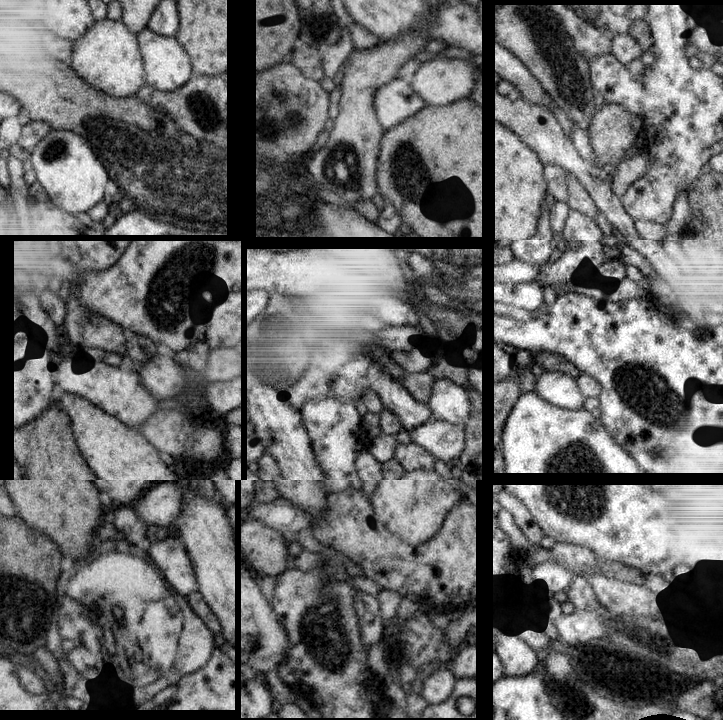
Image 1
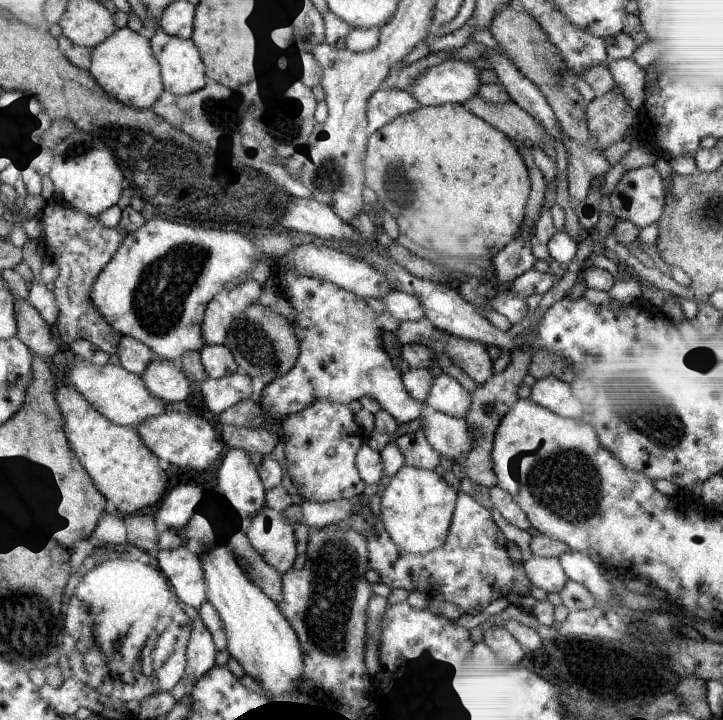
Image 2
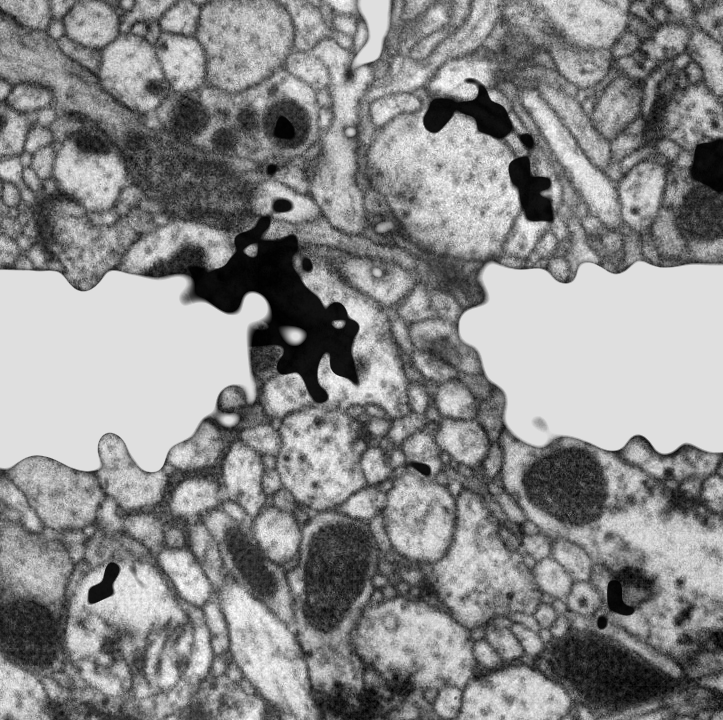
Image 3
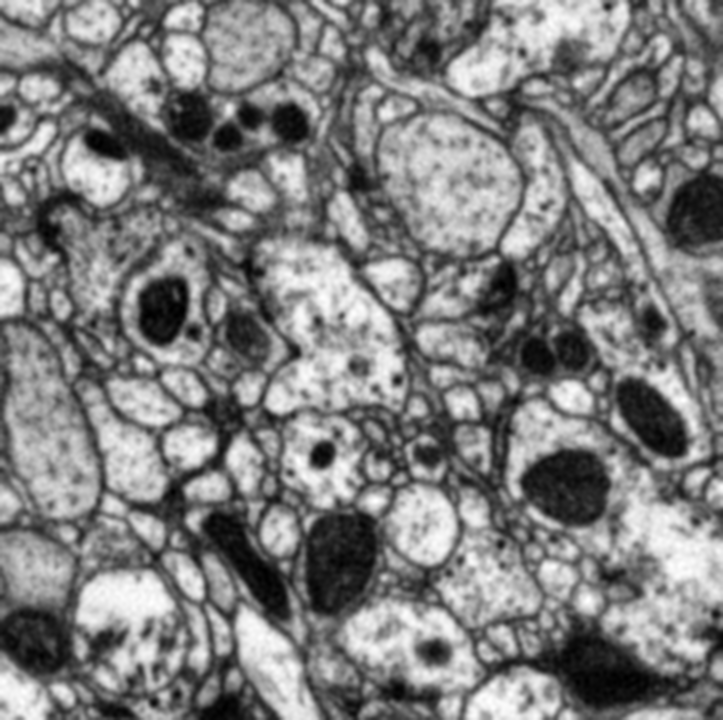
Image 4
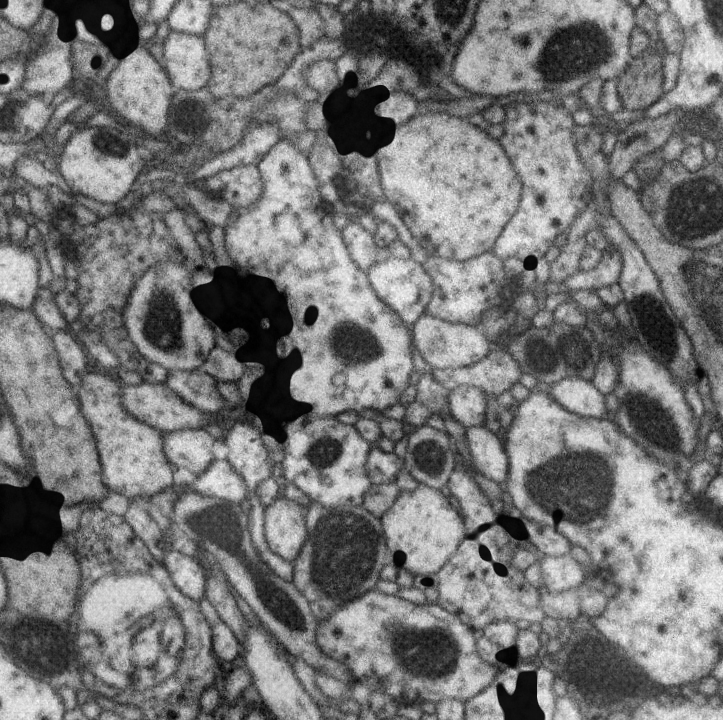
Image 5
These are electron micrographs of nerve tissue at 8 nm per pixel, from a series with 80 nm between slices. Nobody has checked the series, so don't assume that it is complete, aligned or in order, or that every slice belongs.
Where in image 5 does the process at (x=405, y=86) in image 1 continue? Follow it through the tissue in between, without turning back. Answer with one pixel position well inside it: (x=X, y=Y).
(x=394, y=109)

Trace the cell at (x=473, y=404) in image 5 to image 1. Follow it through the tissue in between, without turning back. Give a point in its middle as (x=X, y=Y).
(x=450, y=402)

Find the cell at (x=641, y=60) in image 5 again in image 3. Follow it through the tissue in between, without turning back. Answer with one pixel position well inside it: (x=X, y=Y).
(x=619, y=105)

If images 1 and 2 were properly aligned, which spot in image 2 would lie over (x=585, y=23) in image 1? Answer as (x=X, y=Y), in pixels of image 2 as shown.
(x=573, y=19)

